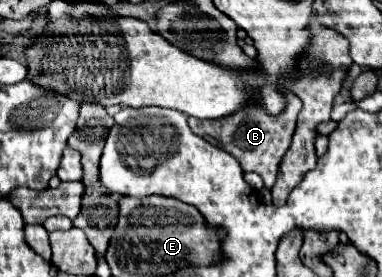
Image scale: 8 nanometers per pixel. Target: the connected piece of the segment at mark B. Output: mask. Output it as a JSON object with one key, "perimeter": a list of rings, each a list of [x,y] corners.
{"perimeter":[[[285,93],[285,97],[287,97],[287,107],[277,117],[269,117],[259,105],[247,105],[247,107],[243,107],[243,111],[237,111],[229,119],[213,119],[213,121],[189,119],[189,127],[195,135],[207,139],[209,143],[213,143],[213,145],[219,143],[221,149],[231,153],[241,163],[243,171],[257,173],[263,179],[265,187],[271,189],[277,179],[279,163],[289,149],[291,135],[293,135],[295,123],[297,123],[297,115],[301,111],[301,101],[293,93]]]}

